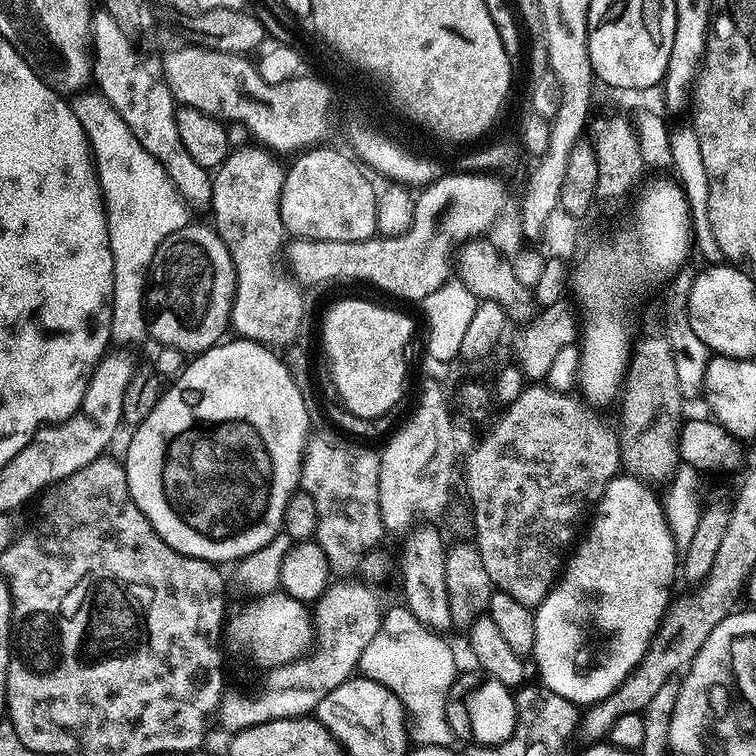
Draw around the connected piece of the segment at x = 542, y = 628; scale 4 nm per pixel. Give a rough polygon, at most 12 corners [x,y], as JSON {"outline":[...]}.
{"outline":[[617,474],[534,609],[539,683],[598,703],[673,599],[661,497]]}

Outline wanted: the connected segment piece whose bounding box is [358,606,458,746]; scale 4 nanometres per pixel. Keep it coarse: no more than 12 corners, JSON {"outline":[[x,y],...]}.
{"outline":[[406,606],[383,613],[359,675],[411,716],[417,745],[453,743],[456,656]]}

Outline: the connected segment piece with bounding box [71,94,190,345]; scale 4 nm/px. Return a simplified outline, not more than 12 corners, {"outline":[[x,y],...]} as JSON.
{"outline":[[106,97],[71,101],[114,262],[111,343],[149,339],[152,257],[190,223]]}

